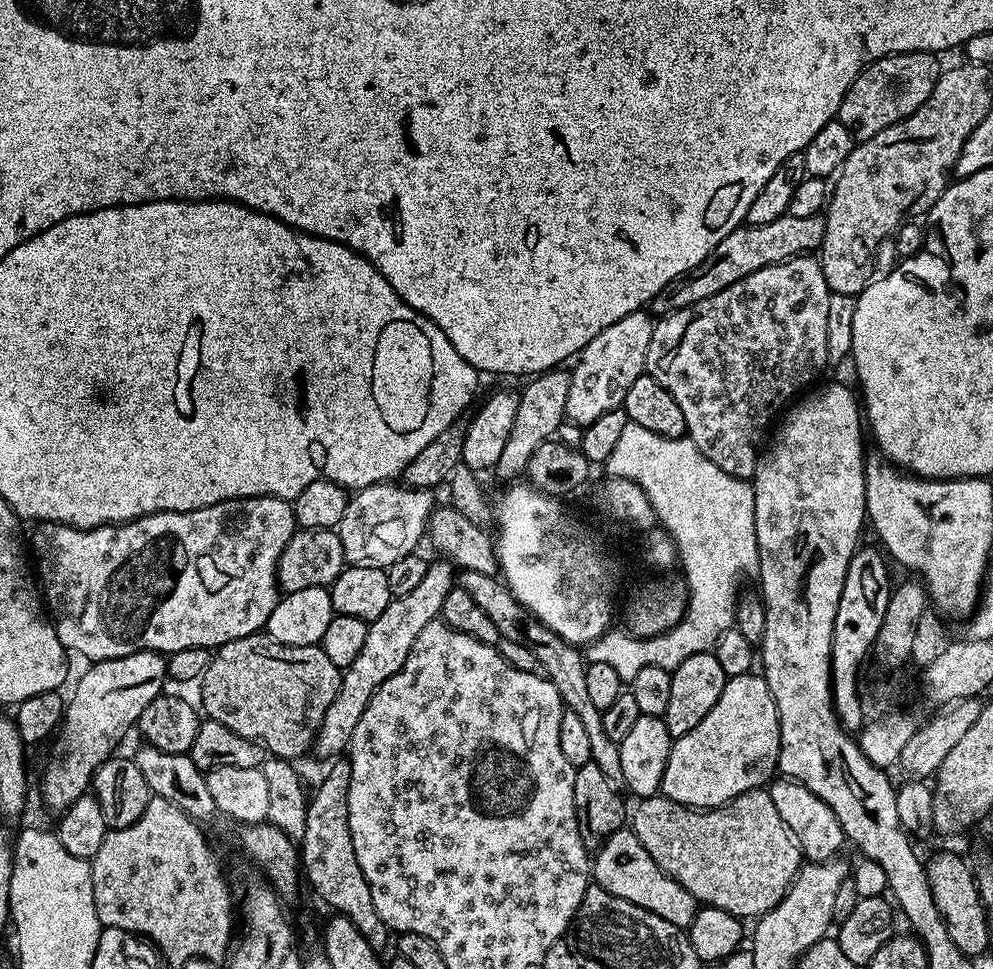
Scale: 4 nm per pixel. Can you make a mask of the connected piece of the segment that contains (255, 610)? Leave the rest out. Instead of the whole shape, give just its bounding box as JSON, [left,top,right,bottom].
[32,496,298,662]

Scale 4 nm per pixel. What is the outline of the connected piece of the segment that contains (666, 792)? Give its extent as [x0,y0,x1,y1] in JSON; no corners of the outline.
[660,675,780,808]

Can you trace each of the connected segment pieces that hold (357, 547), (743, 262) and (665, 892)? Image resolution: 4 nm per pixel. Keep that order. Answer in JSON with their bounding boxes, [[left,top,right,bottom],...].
[[338,481,436,568],[650,214,824,314],[590,826,698,929]]

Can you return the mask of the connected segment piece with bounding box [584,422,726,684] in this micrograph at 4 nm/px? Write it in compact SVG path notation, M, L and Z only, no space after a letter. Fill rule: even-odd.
M631 422L622 429L606 471L609 477L633 480L648 495L657 521L669 528L666 532L676 545L677 559L688 588L684 616L669 631L637 637L622 630L609 630L585 647L584 656L589 663L613 667L620 680L630 684L638 671L648 665L672 671L696 653L713 651L724 633L720 628L720 517L722 478L726 478L726 473L707 460L691 439L666 438Z

